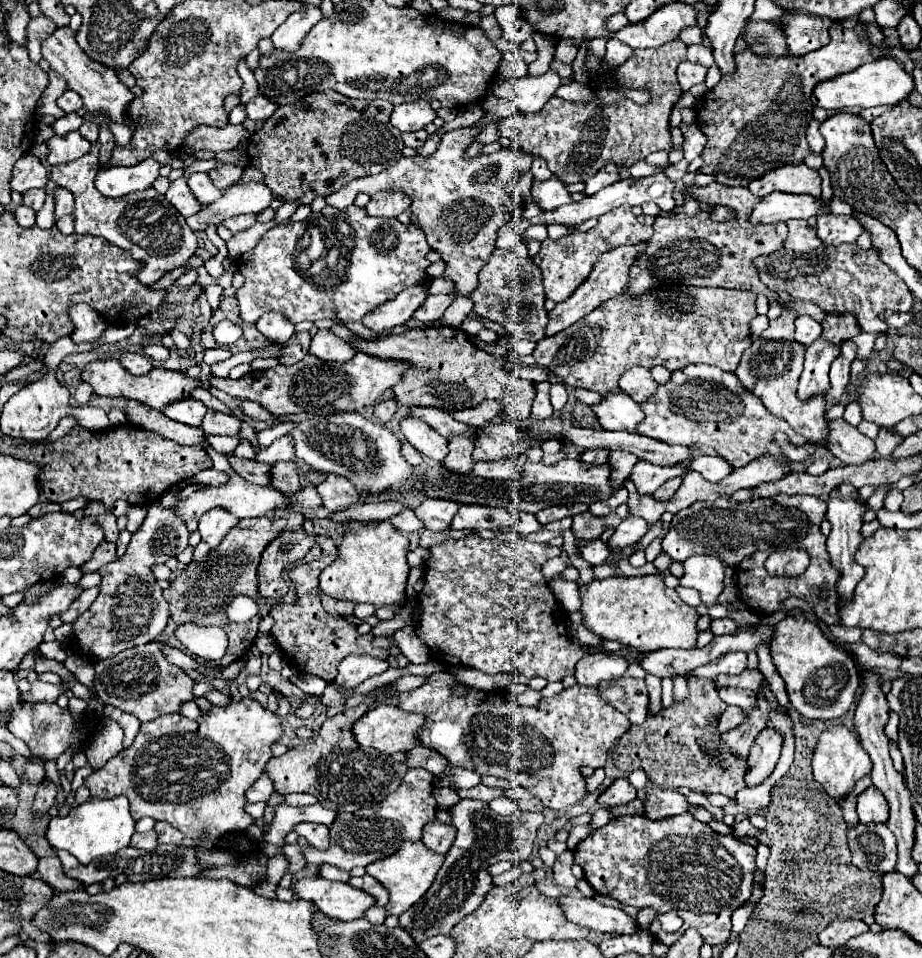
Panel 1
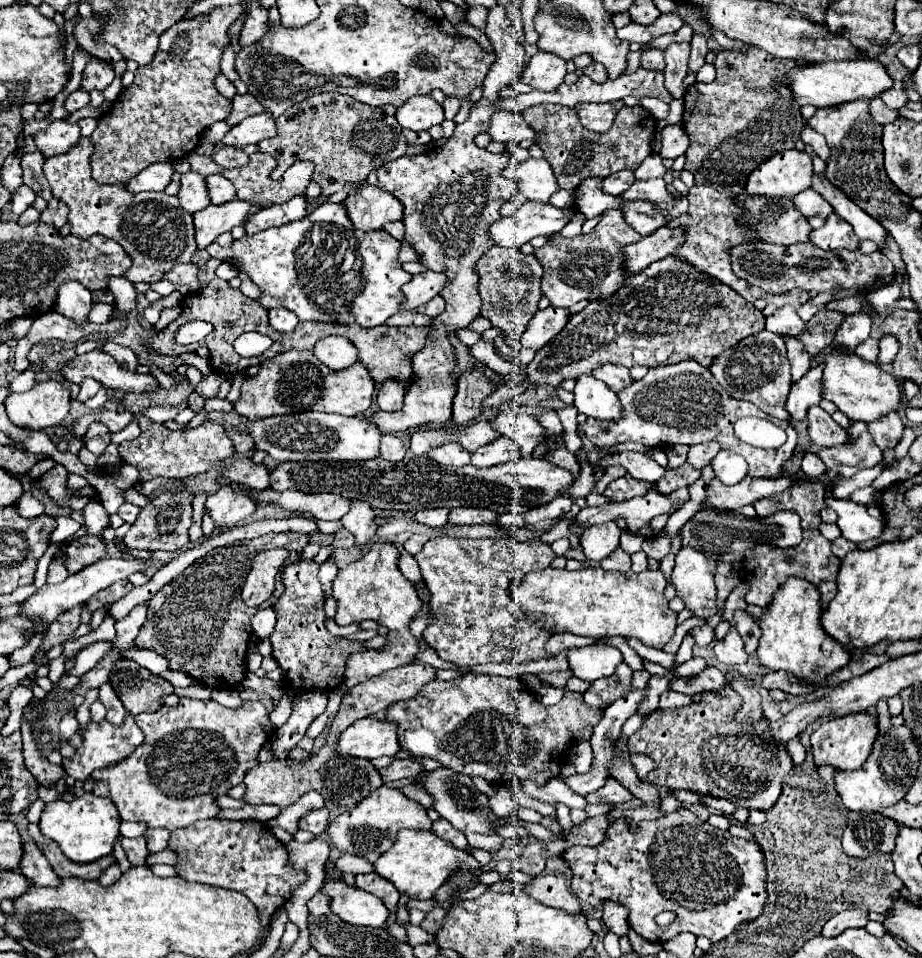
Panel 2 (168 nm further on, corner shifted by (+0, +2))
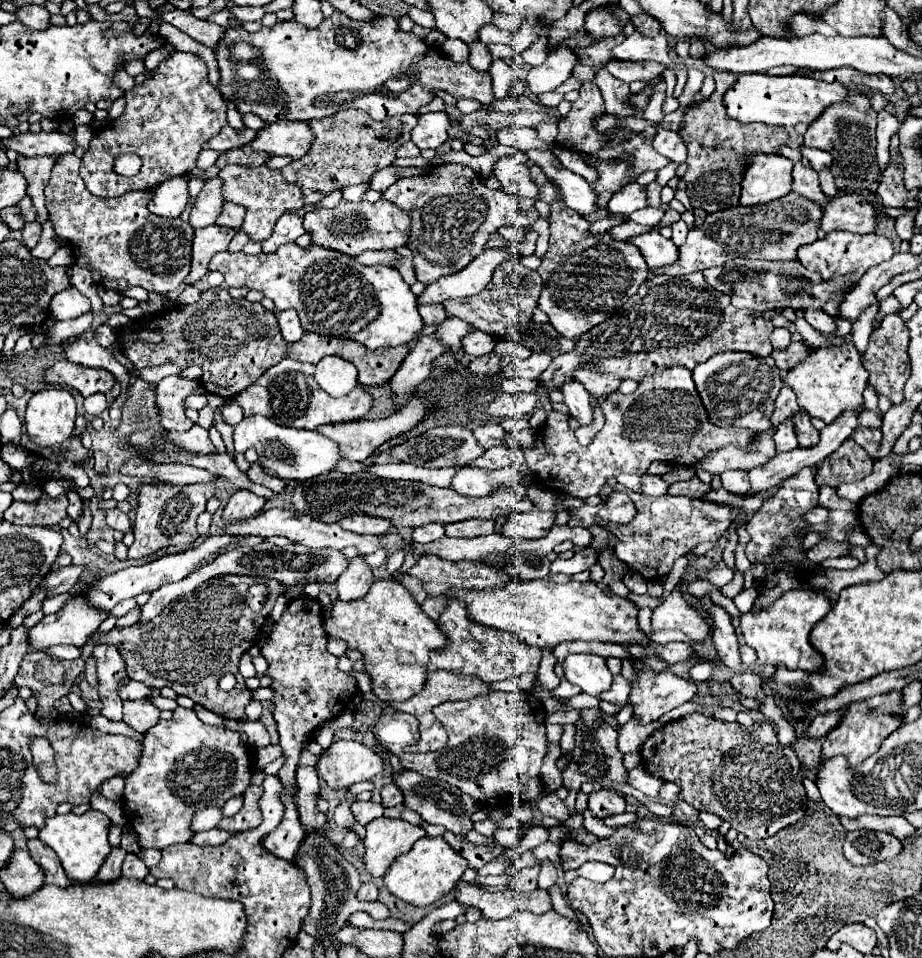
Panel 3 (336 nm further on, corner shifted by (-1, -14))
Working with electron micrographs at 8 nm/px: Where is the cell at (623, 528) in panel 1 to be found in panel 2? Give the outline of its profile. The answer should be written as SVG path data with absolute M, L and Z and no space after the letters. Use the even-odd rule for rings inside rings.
M606 522L600 526L586 528L580 536L580 544L584 548L584 554L592 562L600 562L620 546L620 534L622 528L616 522Z

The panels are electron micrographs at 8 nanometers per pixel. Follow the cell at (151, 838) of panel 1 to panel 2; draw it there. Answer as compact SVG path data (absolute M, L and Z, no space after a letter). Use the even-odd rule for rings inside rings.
M122 838L122 848L130 860L132 866L144 866L148 858L148 848L146 848L146 838Z

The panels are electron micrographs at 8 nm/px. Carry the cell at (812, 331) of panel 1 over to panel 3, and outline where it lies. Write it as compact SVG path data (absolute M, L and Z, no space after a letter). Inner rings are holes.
M773 328L771 332L771 346L775 350L783 350L791 344L791 332L787 328Z

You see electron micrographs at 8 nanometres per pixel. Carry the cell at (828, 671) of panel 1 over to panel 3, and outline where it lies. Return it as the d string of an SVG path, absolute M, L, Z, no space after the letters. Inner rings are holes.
M795 588L789 592L783 592L773 604L761 608L761 610L749 610L741 614L741 632L747 646L751 646L757 652L757 658L761 664L779 666L785 664L791 668L801 668L807 672L817 672L823 668L823 656L809 644L809 632L811 628L831 610L833 602L827 600L821 592L815 590L803 590Z

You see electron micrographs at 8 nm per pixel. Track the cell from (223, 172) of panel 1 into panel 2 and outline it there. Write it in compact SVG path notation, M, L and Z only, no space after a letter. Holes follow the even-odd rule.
M216 144L216 152L212 154L212 160L220 166L220 168L236 168L248 162L248 156L244 152L240 152L238 148L232 146L224 146L224 144Z

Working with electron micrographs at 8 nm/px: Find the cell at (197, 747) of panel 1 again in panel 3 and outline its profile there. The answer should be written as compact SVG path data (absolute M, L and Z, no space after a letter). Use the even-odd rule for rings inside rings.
M177 708L173 710L171 720L159 720L143 740L143 760L139 768L125 776L125 816L131 828L139 836L139 844L143 848L167 848L173 844L189 842L191 832L191 816L195 810L207 806L223 806L229 798L239 796L249 786L249 778L253 774L251 768L251 750L243 746L239 740L239 732L231 732L225 726L209 726L203 724L195 710Z

